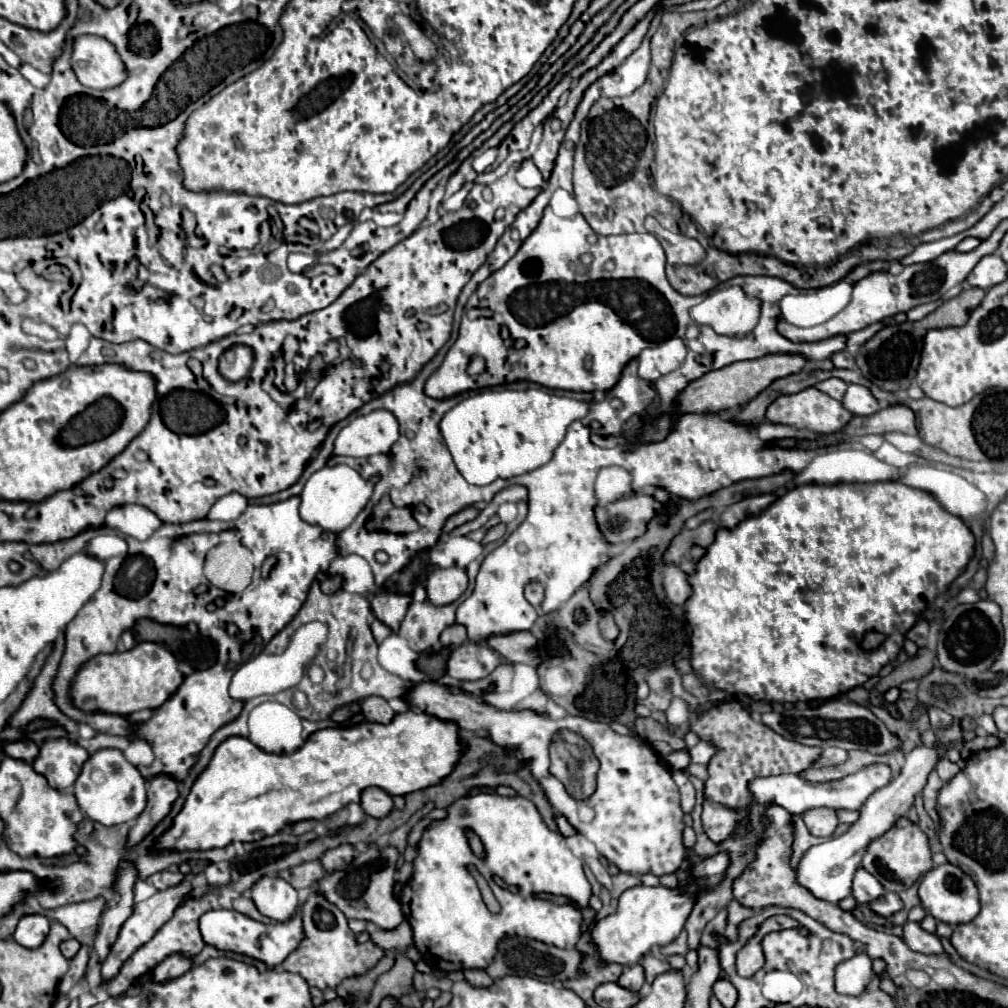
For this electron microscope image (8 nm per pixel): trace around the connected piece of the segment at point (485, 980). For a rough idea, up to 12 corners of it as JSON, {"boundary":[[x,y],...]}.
{"boundary":[[467,970],[471,986],[491,986],[493,980],[485,970]]}

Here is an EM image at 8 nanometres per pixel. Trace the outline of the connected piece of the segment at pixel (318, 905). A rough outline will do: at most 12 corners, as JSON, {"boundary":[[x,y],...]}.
{"boundary":[[321,894],[303,902],[305,940],[281,964],[319,990],[373,968],[361,946]]}

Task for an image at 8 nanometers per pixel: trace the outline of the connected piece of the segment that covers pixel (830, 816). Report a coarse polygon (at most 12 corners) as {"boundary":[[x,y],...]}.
{"boundary":[[831,808],[801,814],[813,836],[829,838],[839,820]]}

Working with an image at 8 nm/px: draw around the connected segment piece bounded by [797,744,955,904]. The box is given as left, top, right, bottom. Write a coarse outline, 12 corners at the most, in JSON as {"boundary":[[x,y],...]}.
{"boundary":[[955,744],[917,746],[839,838],[809,848],[797,880],[837,904],[865,846],[907,816]]}

